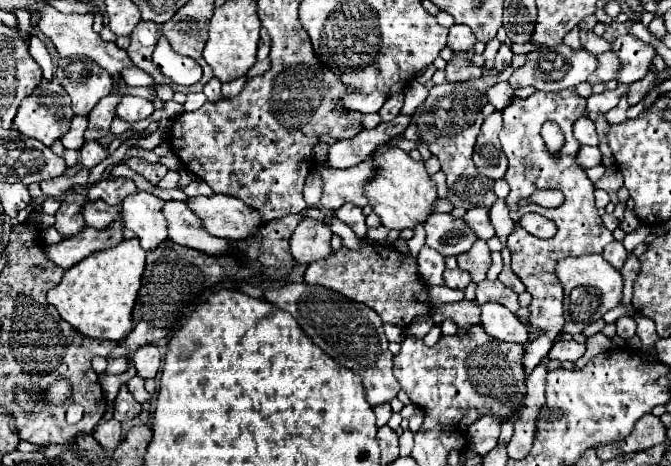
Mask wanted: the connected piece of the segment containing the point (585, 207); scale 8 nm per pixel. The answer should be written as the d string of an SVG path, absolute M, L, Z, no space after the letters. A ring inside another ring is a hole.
M565 89L557 93L543 93L535 91L527 99L513 99L511 105L503 109L503 129L499 133L503 153L509 159L509 169L505 175L505 181L511 187L511 193L507 197L507 205L511 211L511 219L515 221L513 233L507 237L507 249L513 257L513 273L523 281L525 289L531 293L533 301L529 305L529 325L537 327L537 331L549 335L551 339L557 337L563 331L565 319L563 319L564 291L557 275L555 265L563 257L581 257L591 253L603 253L605 245L613 241L613 233L605 229L601 215L597 213L595 199L593 199L593 185L581 167L577 167L575 157L579 151L579 143L571 133L571 127L577 117L585 113L585 99L577 95L575 89ZM545 121L555 121L561 131L565 133L565 145L559 155L551 155L545 147L545 141L541 137L541 125ZM555 187L565 193L565 203L557 209L545 209L539 205L525 205L519 207L517 203L521 199L527 199L537 189ZM525 213L539 213L551 219L557 225L557 235L553 239L537 239L529 235L525 229L519 227L519 219Z

